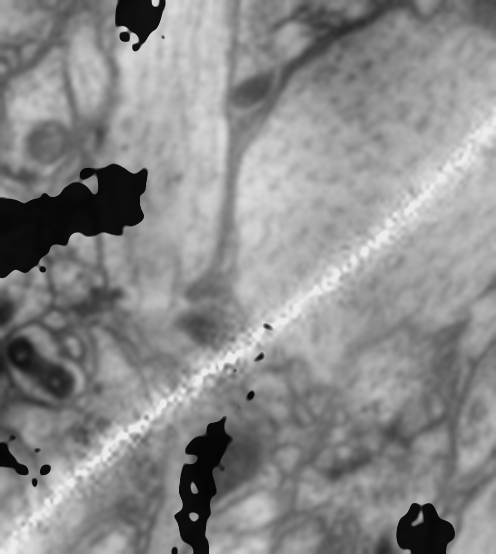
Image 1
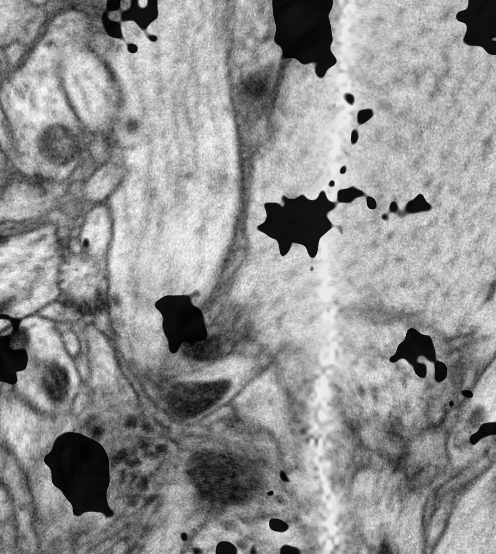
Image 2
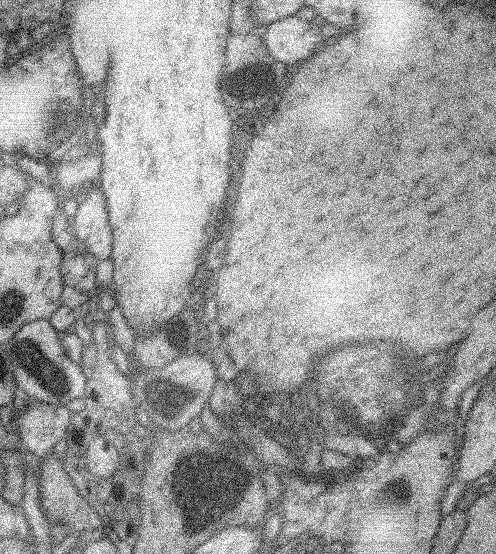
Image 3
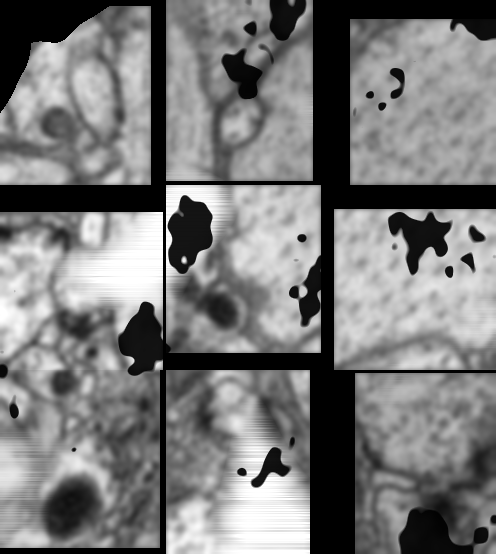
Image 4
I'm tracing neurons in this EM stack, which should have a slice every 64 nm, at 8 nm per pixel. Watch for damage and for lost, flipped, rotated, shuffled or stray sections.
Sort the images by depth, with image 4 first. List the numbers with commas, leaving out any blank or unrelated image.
4, 2, 1, 3

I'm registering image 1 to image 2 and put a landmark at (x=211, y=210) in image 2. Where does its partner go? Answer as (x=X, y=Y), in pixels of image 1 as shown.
(x=202, y=208)

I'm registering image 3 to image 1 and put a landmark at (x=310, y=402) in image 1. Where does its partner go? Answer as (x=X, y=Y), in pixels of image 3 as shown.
(x=270, y=406)

